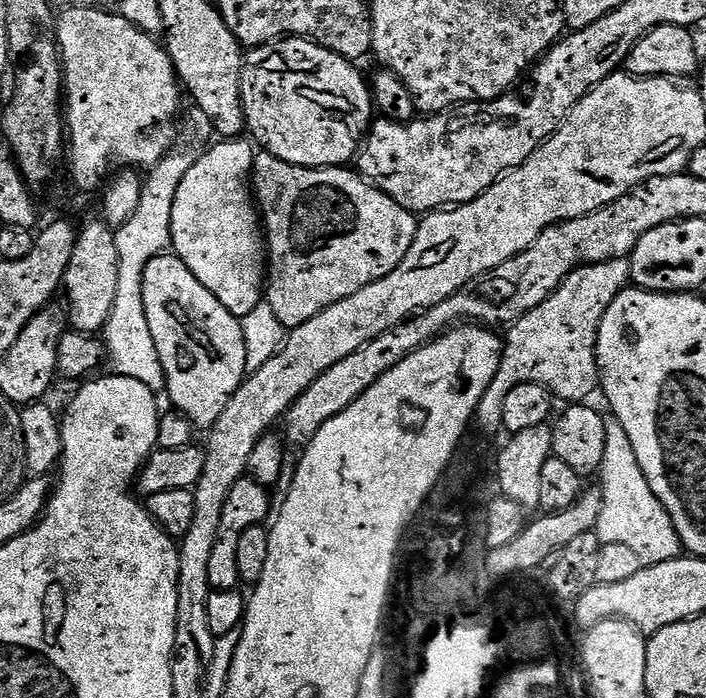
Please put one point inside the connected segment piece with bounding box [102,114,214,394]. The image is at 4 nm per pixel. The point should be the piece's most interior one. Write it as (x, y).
(130, 351)

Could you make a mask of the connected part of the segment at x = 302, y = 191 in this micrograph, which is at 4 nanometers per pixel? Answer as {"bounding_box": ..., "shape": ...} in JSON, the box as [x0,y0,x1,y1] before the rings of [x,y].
{"bounding_box":[250,150,417,330],"shape":[[[263,150],[257,151],[252,157],[252,175],[250,177],[250,187],[254,193],[255,203],[258,205],[258,211],[262,217],[262,227],[266,233],[266,301],[278,316],[278,320],[285,329],[291,330],[310,322],[322,310],[342,302],[342,298],[350,298],[350,294],[358,294],[362,286],[370,286],[370,282],[386,278],[406,258],[406,250],[416,237],[417,217],[408,212],[394,198],[387,196],[382,190],[378,190],[369,184],[359,172],[348,166],[338,168],[303,168],[294,166],[290,162],[282,162],[282,158],[274,158],[274,154]]]}

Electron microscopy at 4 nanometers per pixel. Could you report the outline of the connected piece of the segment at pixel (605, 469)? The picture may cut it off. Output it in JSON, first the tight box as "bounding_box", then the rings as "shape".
{"bounding_box":[594,414,682,566],"shape":[[[608,414],[604,417],[604,425],[606,454],[602,454],[602,466],[598,473],[602,510],[598,514],[594,529],[601,545],[625,545],[638,554],[644,566],[675,560],[681,555],[682,549],[678,534],[674,530],[674,522],[662,502],[658,502],[654,490],[650,490],[650,482],[646,482],[646,474],[642,474],[642,466],[638,466],[634,446],[630,438],[626,438],[626,430],[622,430],[622,422]]]}

